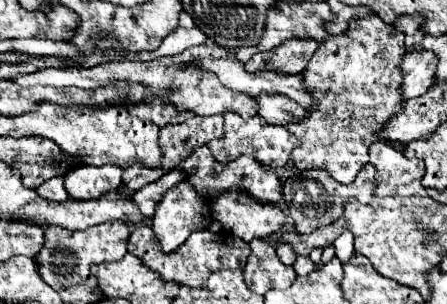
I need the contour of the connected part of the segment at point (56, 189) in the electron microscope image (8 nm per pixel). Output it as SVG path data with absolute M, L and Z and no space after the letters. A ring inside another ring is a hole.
M53 177L49 179L45 185L41 185L37 189L37 193L43 197L43 199L53 199L53 201L67 201L69 195L63 187L63 177Z

